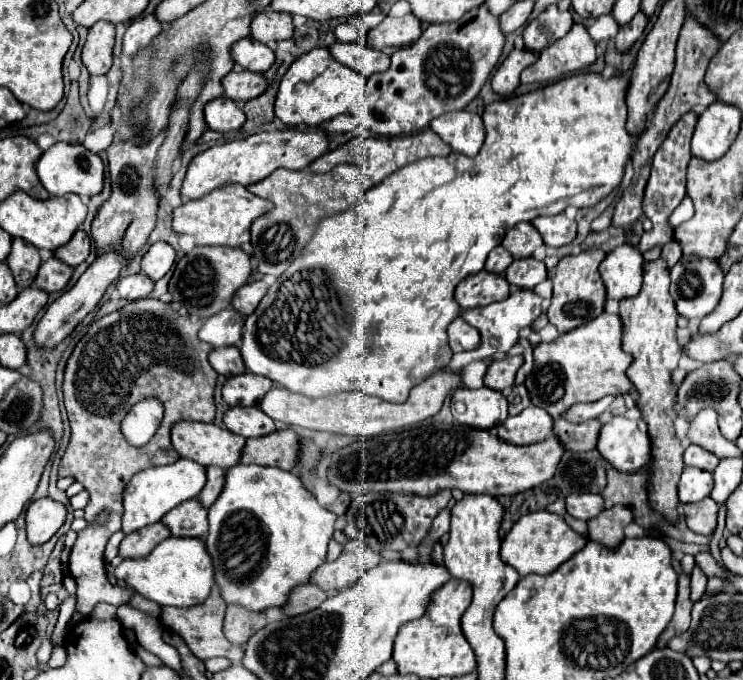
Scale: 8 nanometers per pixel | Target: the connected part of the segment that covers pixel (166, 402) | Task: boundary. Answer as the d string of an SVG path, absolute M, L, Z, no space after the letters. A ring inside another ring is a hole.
M139 299L127 303L123 309L109 313L89 325L87 335L75 345L67 369L65 369L65 381L63 381L63 399L65 409L69 415L71 425L71 439L69 447L65 449L61 463L59 463L59 477L75 477L91 495L89 505L85 507L85 521L87 527L77 533L77 541L71 549L69 557L69 573L77 583L77 613L81 617L89 617L93 607L97 603L109 603L115 607L121 607L131 601L133 589L129 587L113 587L105 573L105 559L103 551L109 541L109 537L117 531L121 531L121 519L123 515L123 489L129 483L129 479L153 465L169 465L179 459L179 453L171 445L171 427L177 421L205 421L211 423L215 419L215 403L213 403L213 391L217 373L209 365L207 355L211 353L211 345L199 341L197 333L201 329L201 321L193 323L187 317L181 317L169 303L161 303L159 299ZM147 397L155 397L163 403L163 421L153 435L153 439L143 447L133 447L127 443L127 439L121 433L121 421L131 411L131 407ZM107 511L107 521L97 523L97 515Z

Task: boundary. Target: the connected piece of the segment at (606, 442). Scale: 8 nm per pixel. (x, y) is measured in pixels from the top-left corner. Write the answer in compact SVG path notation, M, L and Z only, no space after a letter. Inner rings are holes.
M638 409L611 417L599 433L597 451L619 471L633 473L651 463L651 439Z

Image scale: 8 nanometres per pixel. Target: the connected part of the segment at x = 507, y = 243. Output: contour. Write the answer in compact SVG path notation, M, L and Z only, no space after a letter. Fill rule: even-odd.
M519 223L505 233L501 245L507 251L511 251L515 259L523 259L523 257L531 257L533 251L543 245L543 239L531 223Z

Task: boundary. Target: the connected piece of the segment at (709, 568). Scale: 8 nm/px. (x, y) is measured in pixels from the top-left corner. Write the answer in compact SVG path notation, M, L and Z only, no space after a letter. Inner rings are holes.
M699 553L699 555L695 557L695 561L697 561L699 567L707 573L707 577L711 577L711 575L719 575L721 579L725 577L723 569L717 565L717 561L711 557L711 553Z

